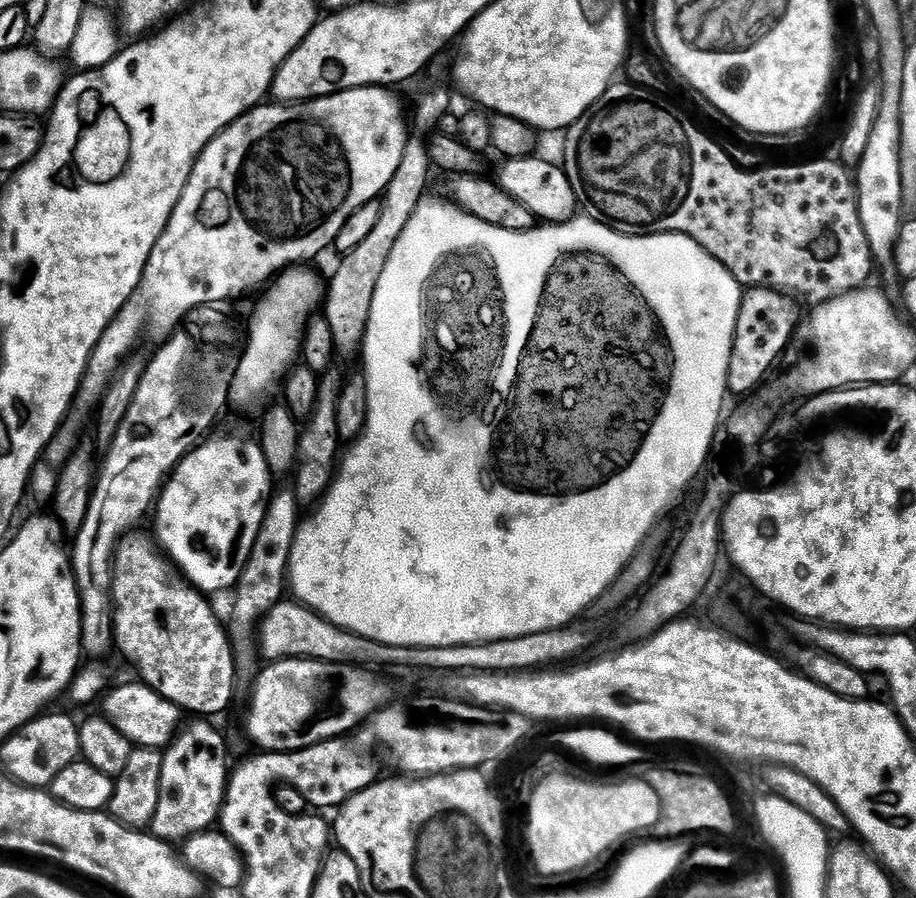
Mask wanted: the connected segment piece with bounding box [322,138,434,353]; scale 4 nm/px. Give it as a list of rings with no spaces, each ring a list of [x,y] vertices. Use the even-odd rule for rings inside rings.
[[[409,139],[406,150],[402,150],[402,162],[398,162],[398,170],[394,170],[394,178],[390,178],[380,200],[380,213],[374,230],[364,241],[358,242],[354,250],[339,257],[340,265],[337,266],[332,281],[329,284],[327,281],[326,284],[322,315],[330,322],[334,342],[341,353],[361,351],[370,322],[370,306],[374,306],[374,290],[378,290],[378,278],[382,278],[382,270],[386,270],[386,262],[390,262],[390,253],[398,243],[402,230],[406,230],[410,218],[414,218],[414,210],[418,210],[421,200],[425,199],[428,175],[433,175],[433,172],[427,143],[423,139]]]

